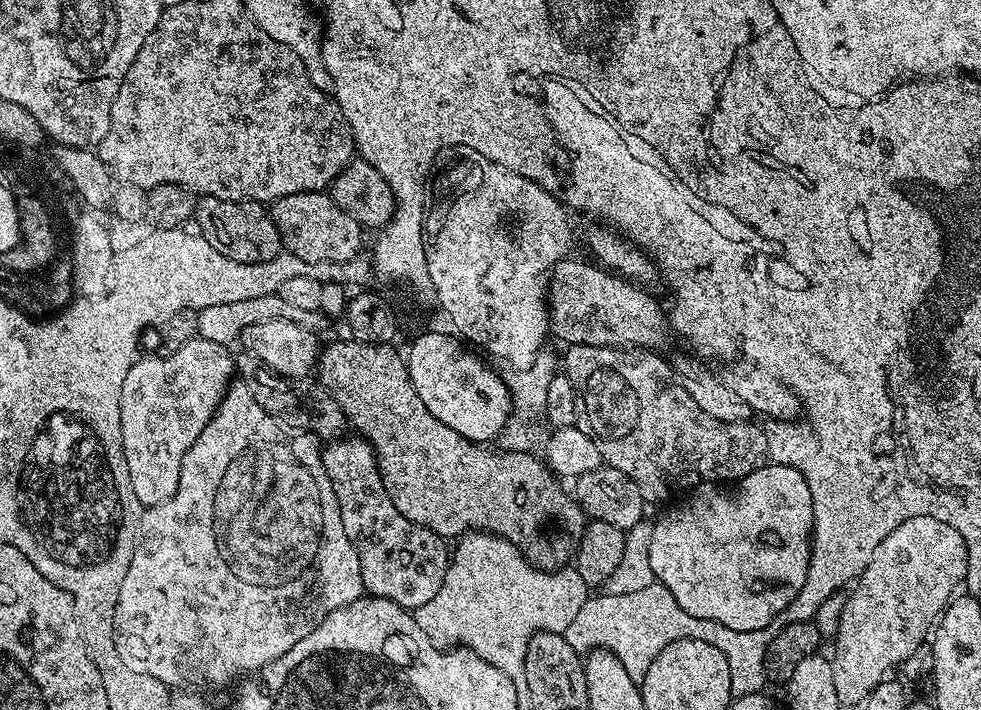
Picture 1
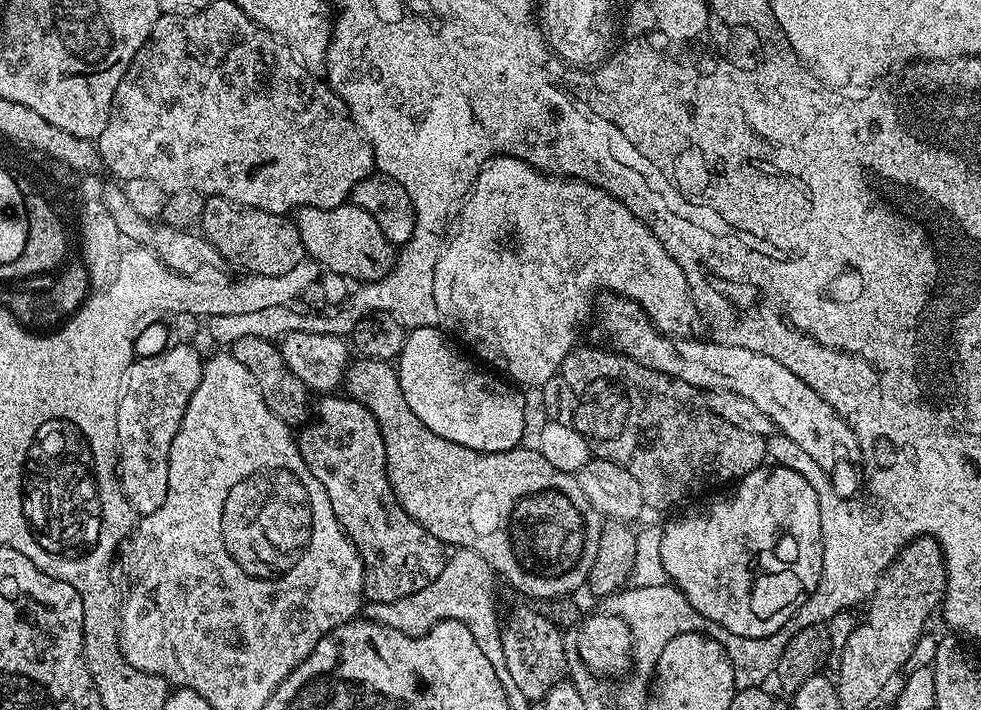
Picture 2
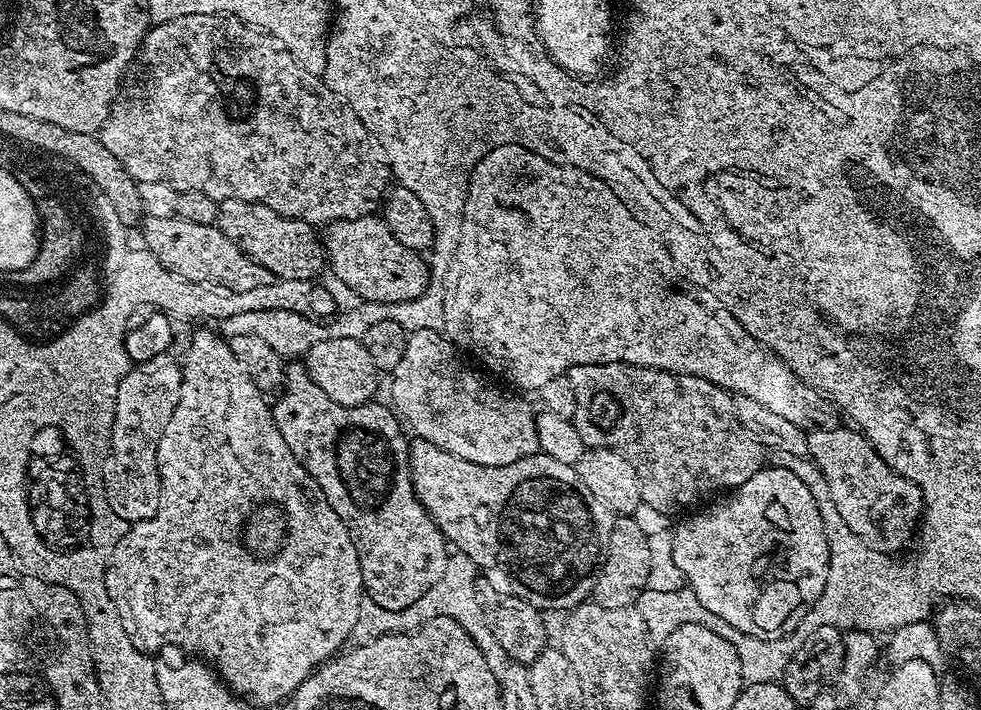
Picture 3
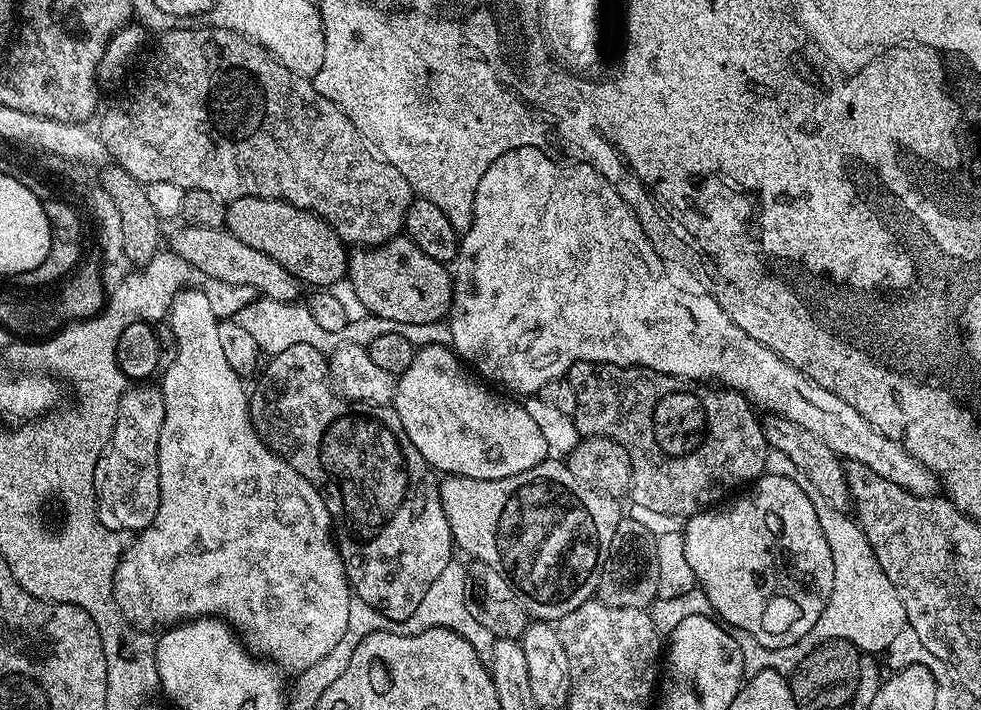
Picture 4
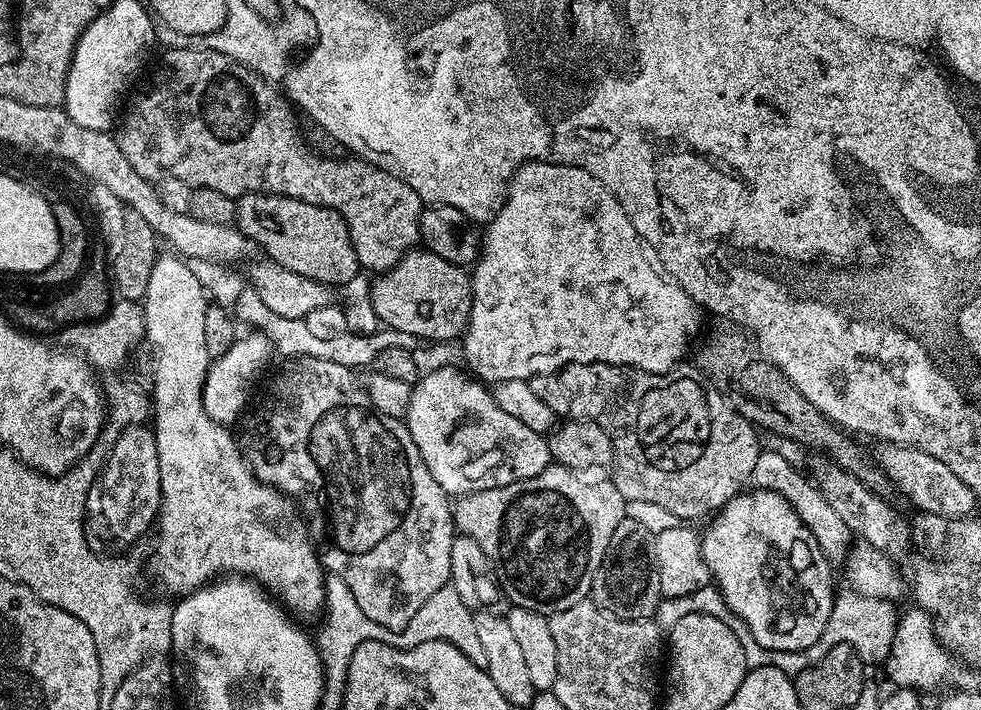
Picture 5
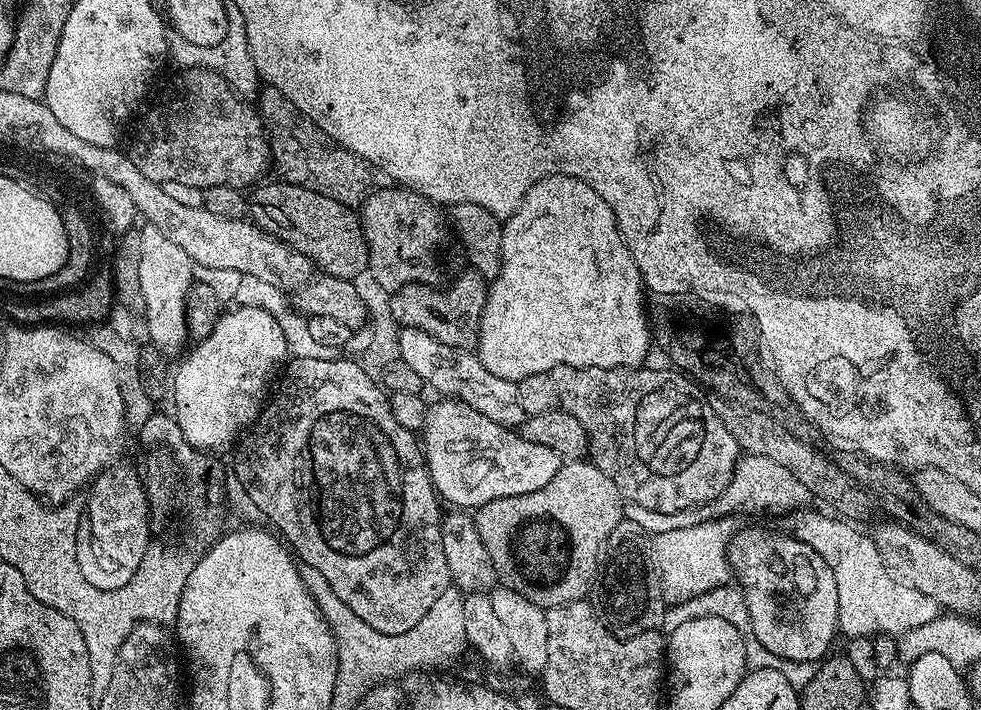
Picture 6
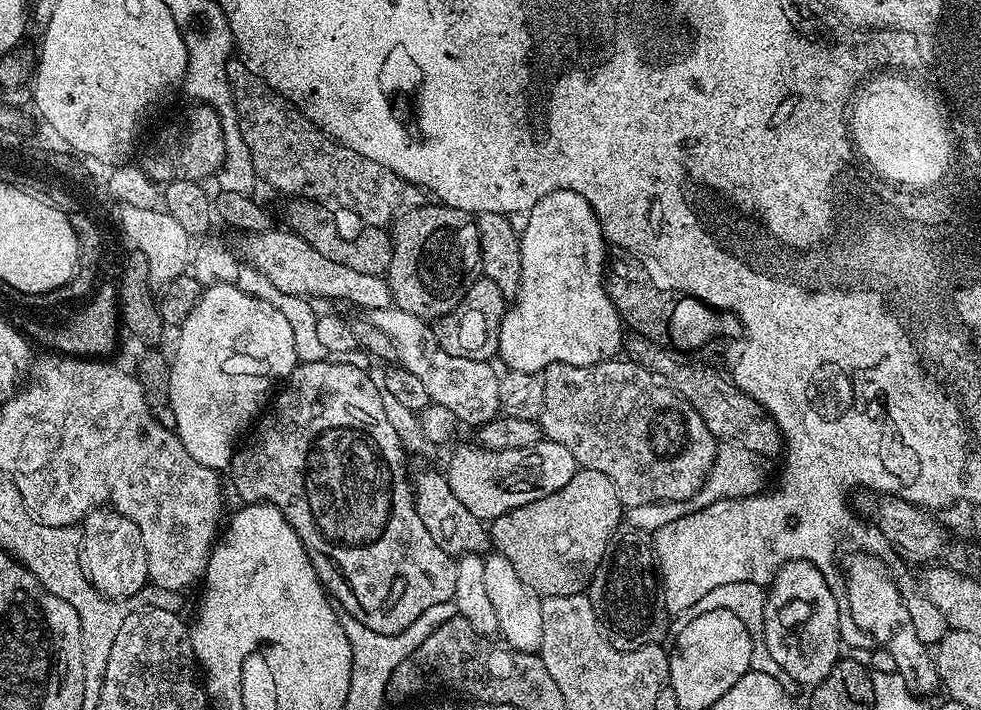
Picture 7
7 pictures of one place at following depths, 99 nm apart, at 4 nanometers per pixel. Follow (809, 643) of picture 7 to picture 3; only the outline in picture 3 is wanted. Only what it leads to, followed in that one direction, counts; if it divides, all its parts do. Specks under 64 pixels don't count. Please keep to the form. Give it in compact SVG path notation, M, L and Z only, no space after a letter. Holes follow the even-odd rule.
M765 466L754 478L746 478L742 486L708 502L713 504L705 503L696 510L701 512L693 511L688 514L693 516L671 529L674 562L682 570L685 585L710 614L718 614L722 622L730 622L742 634L773 640L793 632L826 586L830 550L822 514L809 485L808 480L798 478L788 469Z

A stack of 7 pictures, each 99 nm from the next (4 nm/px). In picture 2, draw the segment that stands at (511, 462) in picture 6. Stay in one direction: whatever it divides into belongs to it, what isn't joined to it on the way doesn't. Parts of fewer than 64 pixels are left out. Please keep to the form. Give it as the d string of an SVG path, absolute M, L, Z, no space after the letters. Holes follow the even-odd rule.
M439 327L413 328L405 335L394 367L402 394L406 394L406 406L410 406L410 410L414 410L418 419L430 426L434 434L442 434L442 438L458 442L458 446L479 452L505 452L521 447L523 440L520 439L524 436L523 398L511 383L497 378L483 367L475 368L459 350Z

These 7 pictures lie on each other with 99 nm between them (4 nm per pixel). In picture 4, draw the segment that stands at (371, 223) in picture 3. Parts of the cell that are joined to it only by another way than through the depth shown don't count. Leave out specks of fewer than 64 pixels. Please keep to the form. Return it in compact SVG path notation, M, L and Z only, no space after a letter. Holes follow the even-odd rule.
M407 235L395 236L385 244L360 246L348 257L347 283L352 283L363 311L398 326L440 324L452 310L452 274L430 254L422 254Z

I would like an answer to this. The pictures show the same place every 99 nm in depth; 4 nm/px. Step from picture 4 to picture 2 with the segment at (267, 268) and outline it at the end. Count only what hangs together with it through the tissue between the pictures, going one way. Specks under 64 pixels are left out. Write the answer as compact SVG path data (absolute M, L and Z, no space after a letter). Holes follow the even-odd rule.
M111 182L104 188L102 199L106 210L110 210L110 215L114 218L114 223L118 225L118 232L123 239L132 241L136 244L151 246L151 249L163 264L180 275L199 275L202 268L212 266L219 263L219 256L209 241L199 233L181 229L172 228L165 224L157 225L156 228L153 221L142 218L130 206L130 202L126 202L126 194L123 187L119 183Z

